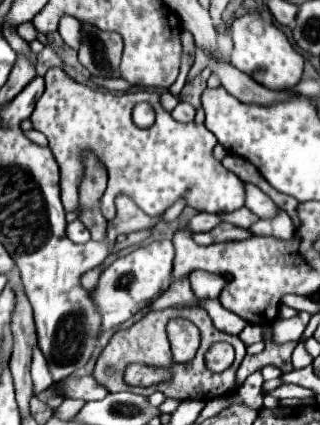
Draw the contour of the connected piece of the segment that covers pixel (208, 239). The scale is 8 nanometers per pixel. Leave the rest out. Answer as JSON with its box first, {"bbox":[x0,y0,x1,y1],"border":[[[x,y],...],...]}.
{"bbox":[193,223,251,245],"border":[[[219,223],[215,229],[211,229],[207,233],[193,233],[193,241],[197,241],[199,245],[213,245],[213,243],[221,243],[221,241],[241,241],[247,237],[251,237],[251,231],[239,229],[229,223]]]}

